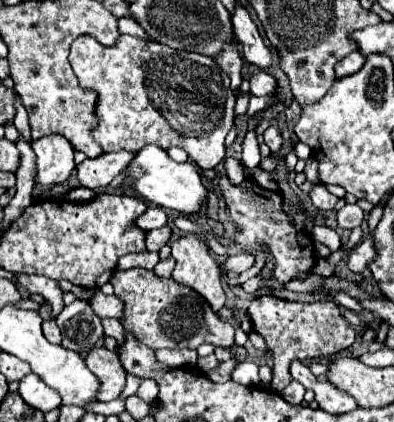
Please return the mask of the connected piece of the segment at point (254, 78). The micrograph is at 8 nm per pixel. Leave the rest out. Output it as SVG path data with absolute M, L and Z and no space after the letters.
M255 72L255 74L251 74L249 76L249 84L251 84L249 92L253 96L269 96L277 88L277 80L273 76L269 76L267 72Z

